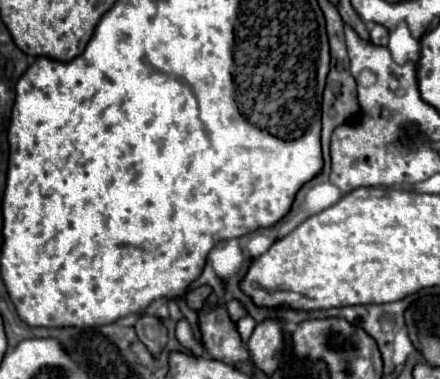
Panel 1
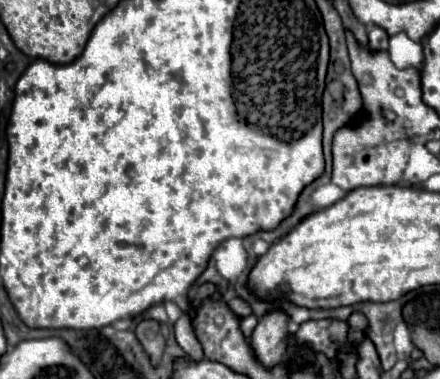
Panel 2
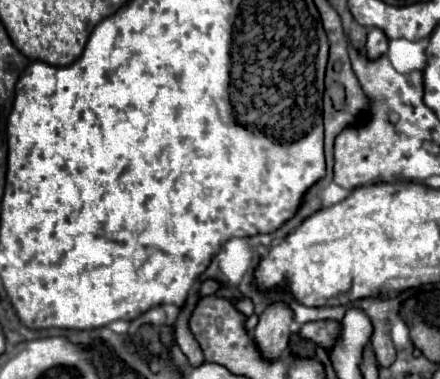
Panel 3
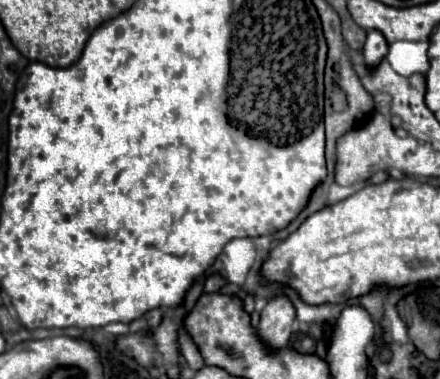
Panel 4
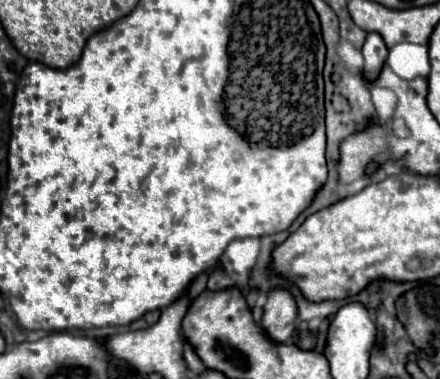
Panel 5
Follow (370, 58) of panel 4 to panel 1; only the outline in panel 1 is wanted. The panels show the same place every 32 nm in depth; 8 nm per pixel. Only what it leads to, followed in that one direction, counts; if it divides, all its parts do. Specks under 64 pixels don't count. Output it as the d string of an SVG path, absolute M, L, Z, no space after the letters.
M380 24L372 26L372 30L370 30L370 40L372 40L374 44L386 46L386 44L388 44L388 28L384 28L384 26L380 26Z

